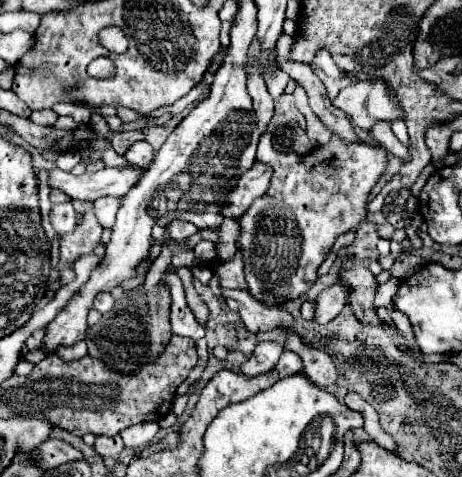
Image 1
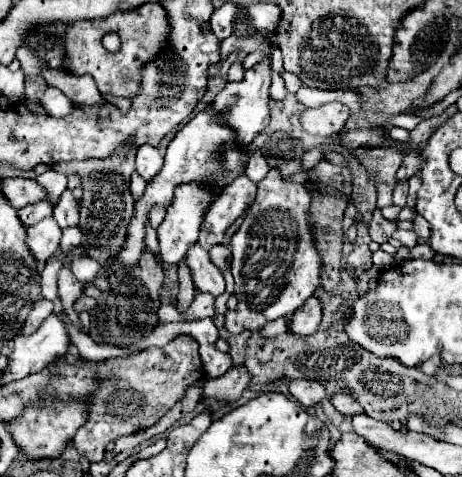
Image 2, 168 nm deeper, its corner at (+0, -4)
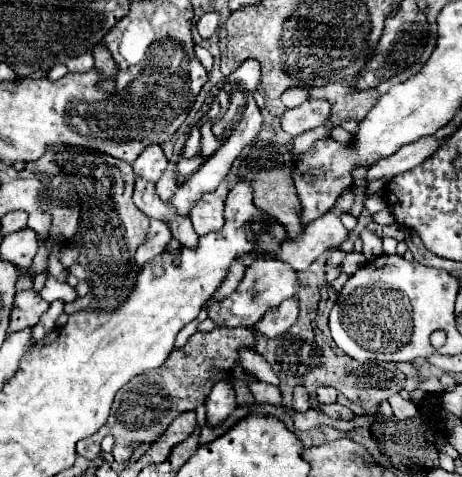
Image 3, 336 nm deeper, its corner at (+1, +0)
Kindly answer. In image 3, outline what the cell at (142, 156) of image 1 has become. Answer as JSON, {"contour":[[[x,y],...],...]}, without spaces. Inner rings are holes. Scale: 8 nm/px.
{"contour":[[[158,144],[154,146],[148,146],[134,162],[132,162],[132,168],[136,172],[136,176],[148,180],[148,182],[156,182],[162,174],[164,174],[164,168],[166,168],[168,160],[162,152],[162,148]]]}

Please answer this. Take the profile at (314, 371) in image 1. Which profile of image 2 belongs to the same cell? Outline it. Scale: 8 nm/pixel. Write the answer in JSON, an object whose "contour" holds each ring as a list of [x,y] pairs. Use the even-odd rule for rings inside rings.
{"contour":[[[291,380],[287,386],[295,402],[299,402],[303,408],[315,406],[321,398],[325,398],[325,388],[313,380]]]}

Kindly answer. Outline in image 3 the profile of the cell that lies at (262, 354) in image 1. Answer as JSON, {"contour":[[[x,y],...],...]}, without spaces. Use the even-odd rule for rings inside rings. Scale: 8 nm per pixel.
{"contour":[[[226,380],[218,382],[208,400],[206,400],[206,414],[208,414],[208,424],[216,426],[218,422],[226,420],[228,414],[236,408],[236,392],[234,392],[234,386]]]}

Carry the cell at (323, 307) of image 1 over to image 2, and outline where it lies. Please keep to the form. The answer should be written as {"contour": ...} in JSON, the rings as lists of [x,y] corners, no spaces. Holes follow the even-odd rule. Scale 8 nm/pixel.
{"contour":[[[313,296],[309,298],[309,302],[305,302],[305,306],[297,308],[287,324],[289,334],[297,334],[297,336],[307,336],[317,332],[321,322],[321,302]]]}

